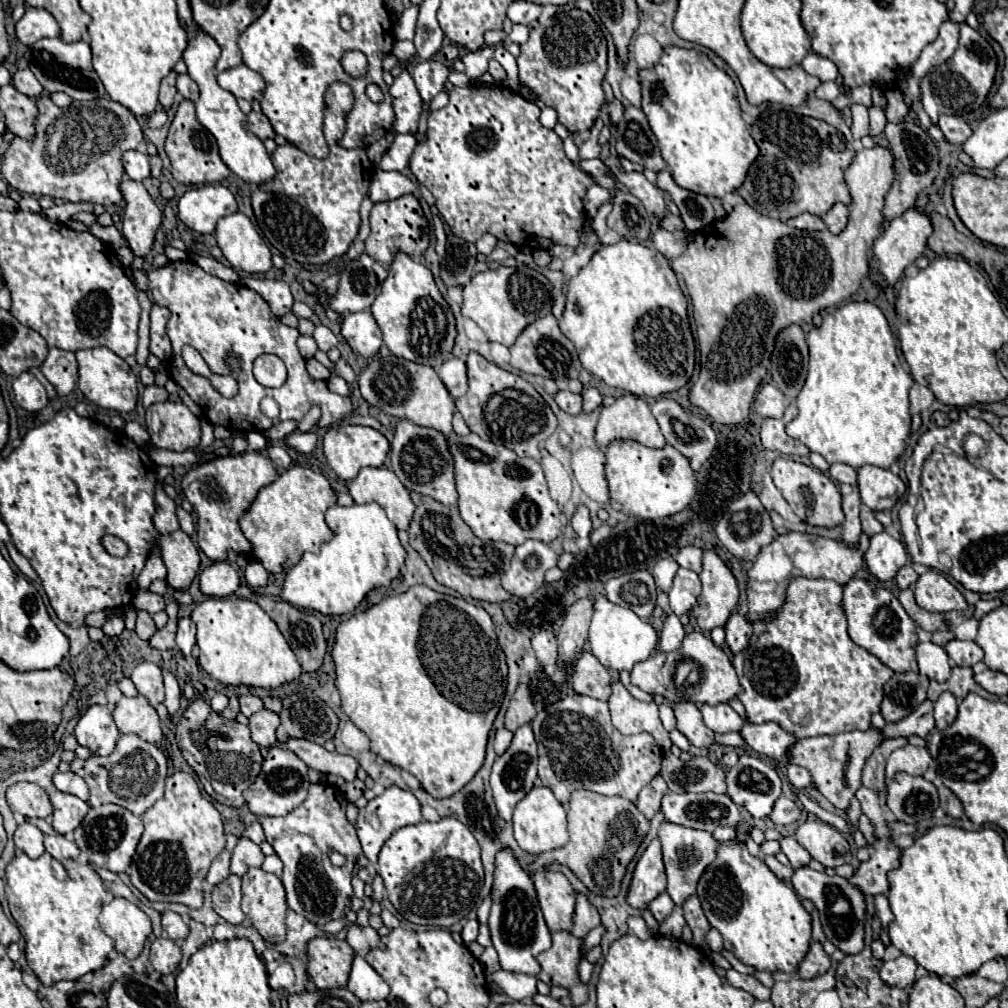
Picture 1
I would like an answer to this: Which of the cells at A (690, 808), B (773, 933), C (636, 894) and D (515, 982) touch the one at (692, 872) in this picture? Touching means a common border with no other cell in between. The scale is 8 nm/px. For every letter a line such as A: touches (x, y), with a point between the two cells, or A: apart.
A: touches (687, 826)
B: touches (707, 866)
C: touches (663, 863)
D: apart

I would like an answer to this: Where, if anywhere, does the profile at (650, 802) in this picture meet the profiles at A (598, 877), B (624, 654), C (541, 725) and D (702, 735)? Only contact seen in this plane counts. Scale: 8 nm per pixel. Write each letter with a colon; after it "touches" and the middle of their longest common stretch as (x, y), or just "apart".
A: touches (641, 811)
B: apart
C: touches (645, 786)
D: apart

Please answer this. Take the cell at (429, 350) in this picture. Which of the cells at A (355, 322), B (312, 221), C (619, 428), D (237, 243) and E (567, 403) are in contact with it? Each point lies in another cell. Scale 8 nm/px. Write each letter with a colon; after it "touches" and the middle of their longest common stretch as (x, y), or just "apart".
A: touches (377, 325)
B: apart
C: apart
D: apart
E: apart

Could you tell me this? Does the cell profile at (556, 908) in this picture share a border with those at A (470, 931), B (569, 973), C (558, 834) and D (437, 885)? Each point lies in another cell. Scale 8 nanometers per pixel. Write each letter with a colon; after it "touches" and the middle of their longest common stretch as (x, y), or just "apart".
A: apart
B: touches (561, 930)
C: apart
D: apart

